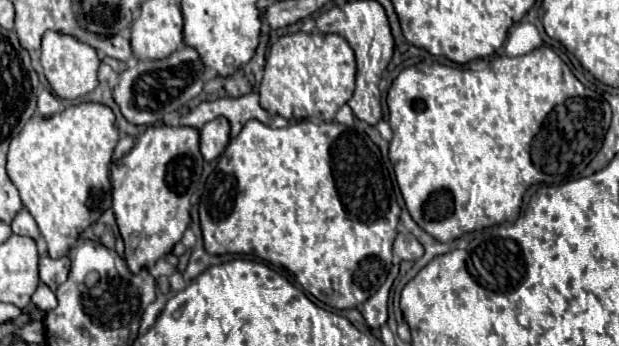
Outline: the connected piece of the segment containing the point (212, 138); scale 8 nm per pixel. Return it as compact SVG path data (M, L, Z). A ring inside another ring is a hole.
M217 118L213 122L207 122L199 130L199 150L205 162L215 160L225 146L229 144L229 124L223 118Z

